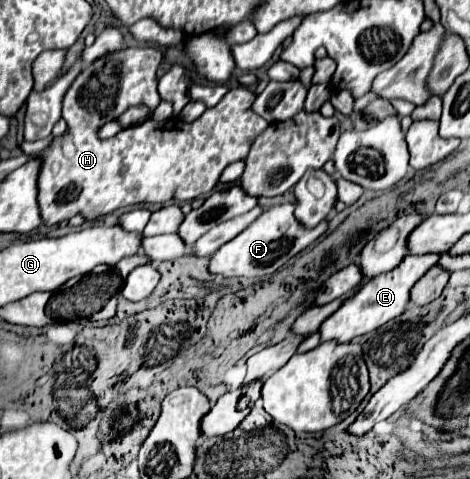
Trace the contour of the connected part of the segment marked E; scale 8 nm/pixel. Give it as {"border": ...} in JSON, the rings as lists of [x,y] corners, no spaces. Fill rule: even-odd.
{"border":[[[409,254],[395,270],[385,272],[383,276],[375,276],[375,278],[363,282],[361,288],[359,288],[359,292],[351,300],[343,302],[341,308],[321,324],[321,328],[319,328],[321,342],[337,340],[337,342],[345,344],[345,342],[351,342],[357,336],[363,336],[367,332],[373,332],[373,330],[381,328],[389,320],[401,316],[405,312],[405,308],[407,308],[409,292],[411,292],[413,284],[429,268],[433,268],[437,262],[439,262],[439,254],[423,254],[423,256]]]}

